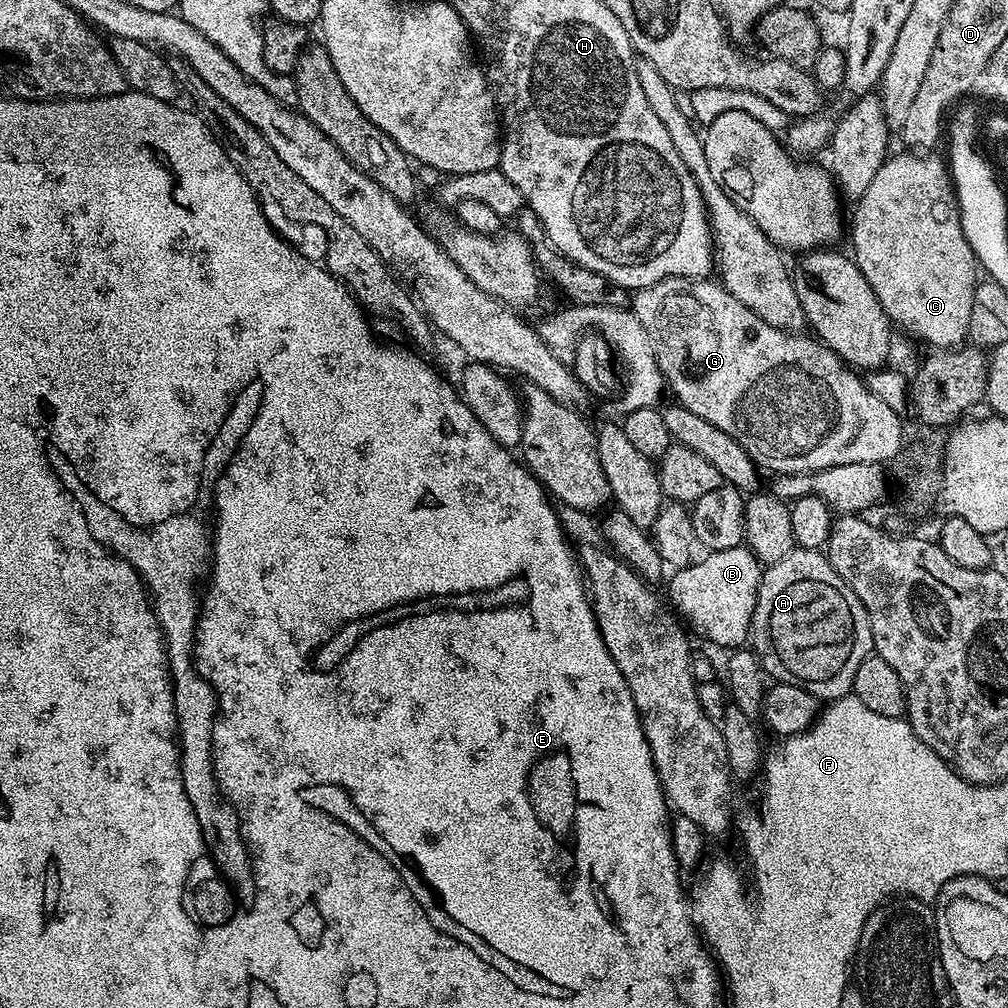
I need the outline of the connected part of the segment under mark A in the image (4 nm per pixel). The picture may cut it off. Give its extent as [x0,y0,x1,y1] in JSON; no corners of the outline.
[750,548,874,702]

